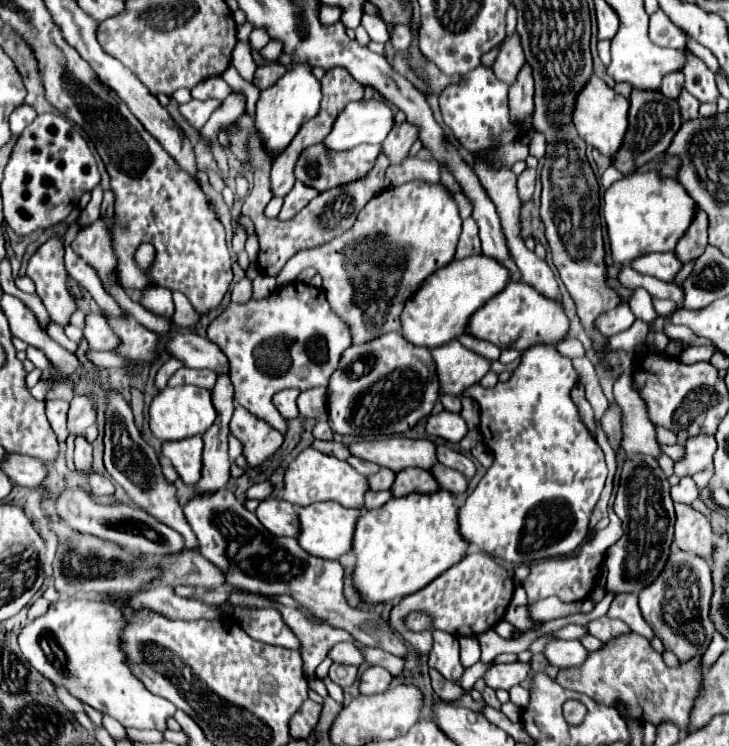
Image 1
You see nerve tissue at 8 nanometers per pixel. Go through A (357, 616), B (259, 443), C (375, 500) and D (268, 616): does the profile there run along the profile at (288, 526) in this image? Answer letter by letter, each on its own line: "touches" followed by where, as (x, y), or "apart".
A: touches (269, 531)
B: apart
C: apart
D: apart

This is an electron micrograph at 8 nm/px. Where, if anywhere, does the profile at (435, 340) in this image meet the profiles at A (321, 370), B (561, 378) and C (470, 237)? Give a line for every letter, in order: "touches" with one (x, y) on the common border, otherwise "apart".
A: apart
B: apart
C: touches (467, 256)

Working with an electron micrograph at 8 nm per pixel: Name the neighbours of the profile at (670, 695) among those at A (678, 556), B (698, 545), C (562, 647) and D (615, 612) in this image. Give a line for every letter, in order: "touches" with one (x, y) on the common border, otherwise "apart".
A: touches (691, 659)
B: apart
C: touches (576, 666)
D: touches (641, 635)

